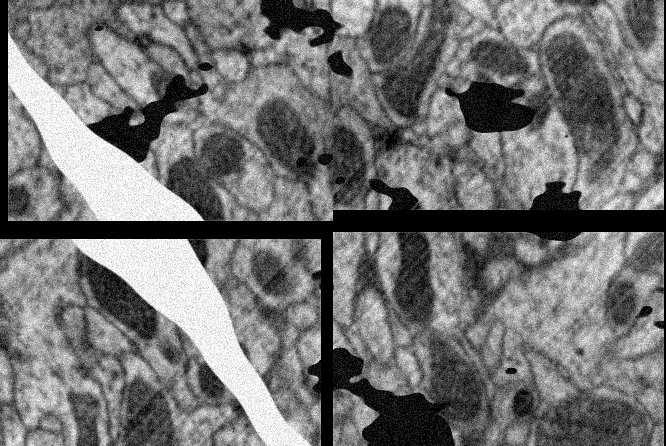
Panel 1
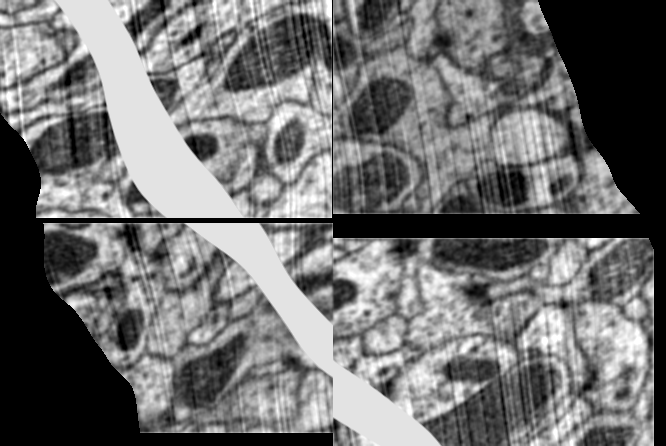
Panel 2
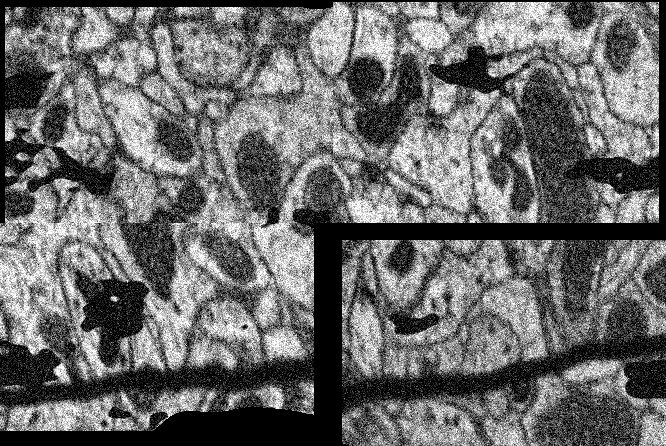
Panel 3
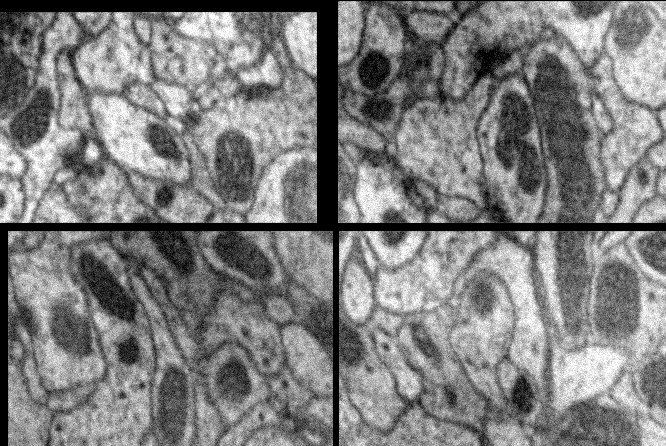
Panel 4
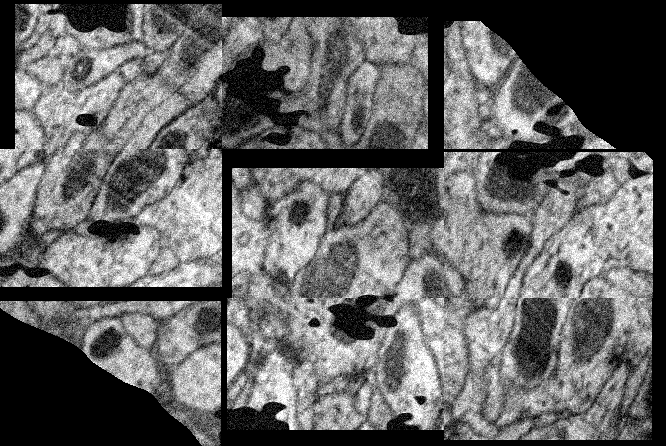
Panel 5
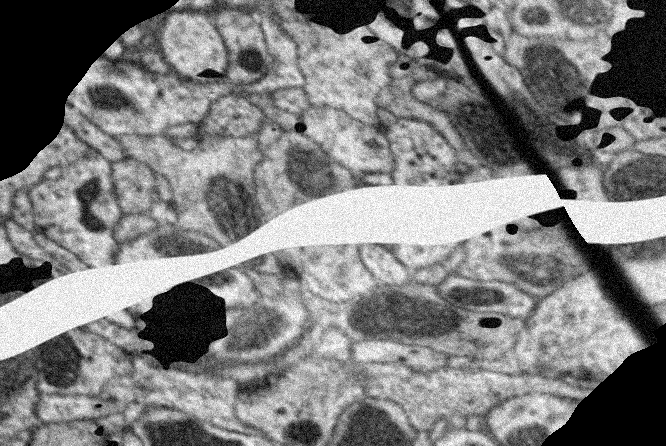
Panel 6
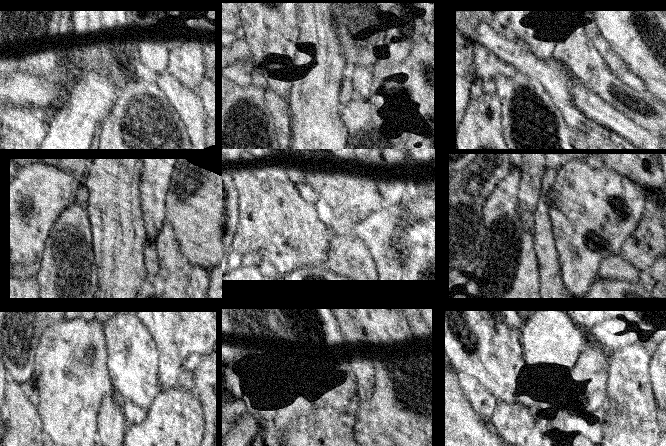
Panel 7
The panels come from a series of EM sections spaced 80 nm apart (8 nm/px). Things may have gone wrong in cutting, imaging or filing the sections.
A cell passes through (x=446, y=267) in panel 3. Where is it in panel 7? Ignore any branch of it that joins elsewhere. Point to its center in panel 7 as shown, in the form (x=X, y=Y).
(x=175, y=424)

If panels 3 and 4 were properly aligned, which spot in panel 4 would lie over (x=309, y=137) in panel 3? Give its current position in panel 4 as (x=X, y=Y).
(x=287, y=131)

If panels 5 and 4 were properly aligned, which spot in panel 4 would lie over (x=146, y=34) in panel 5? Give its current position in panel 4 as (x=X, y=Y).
(x=617, y=246)

